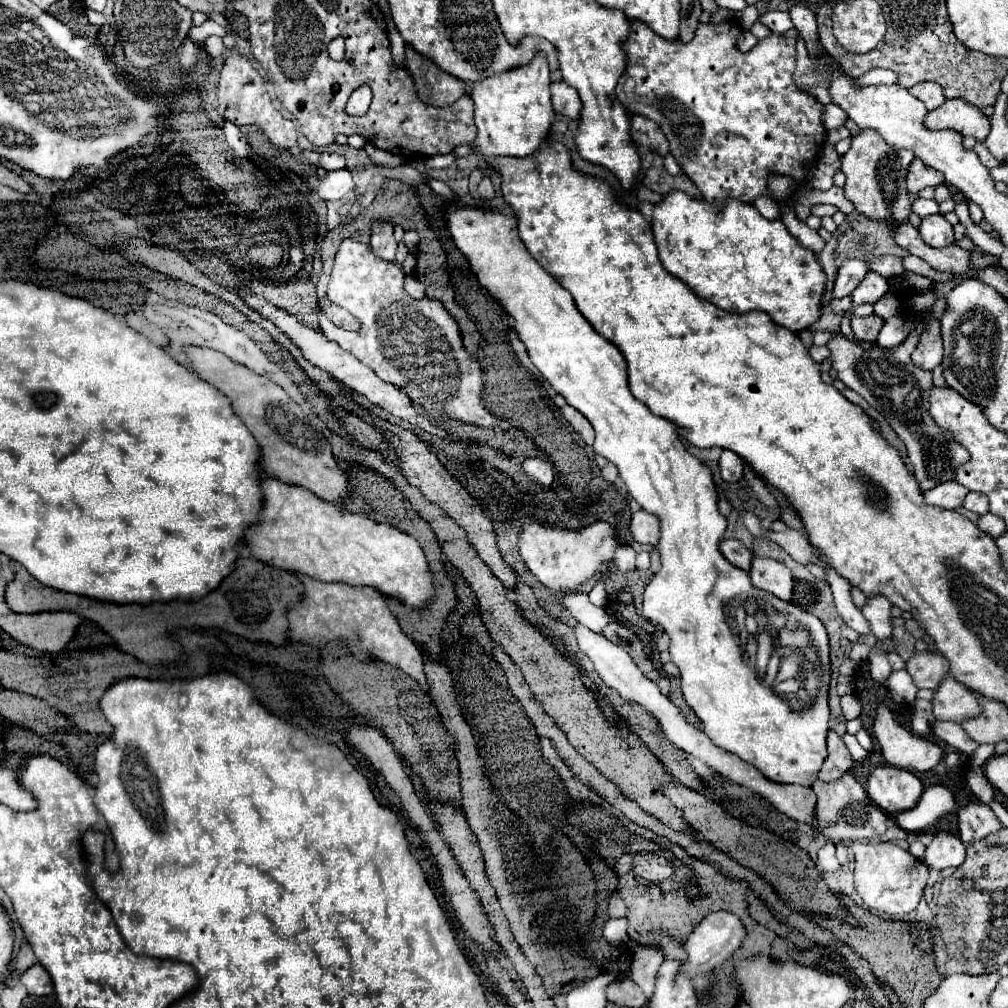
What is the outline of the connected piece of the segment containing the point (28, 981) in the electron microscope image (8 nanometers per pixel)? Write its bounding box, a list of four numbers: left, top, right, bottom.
[21,964,53,996]

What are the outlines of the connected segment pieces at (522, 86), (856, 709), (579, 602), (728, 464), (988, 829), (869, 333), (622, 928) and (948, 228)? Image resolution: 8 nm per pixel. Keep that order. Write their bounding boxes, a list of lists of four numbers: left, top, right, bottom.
[[452,50,555,158],[841,694,861,720],[561,592,611,634],[719,450,743,484],[959,804,1001,846],[851,314,883,342],[603,918,627,946],[919,214,953,246]]

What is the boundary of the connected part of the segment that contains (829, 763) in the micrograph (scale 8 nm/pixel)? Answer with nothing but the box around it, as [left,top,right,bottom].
[819,730,853,780]

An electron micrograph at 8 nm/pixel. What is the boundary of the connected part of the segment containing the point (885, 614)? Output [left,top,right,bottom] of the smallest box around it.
[861,594,893,638]

